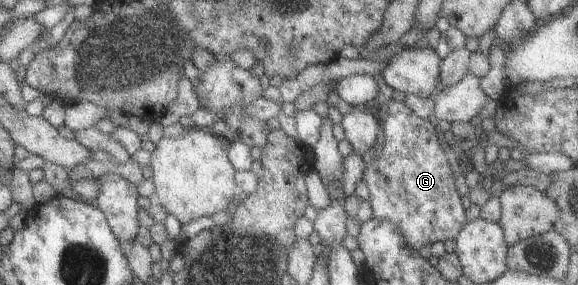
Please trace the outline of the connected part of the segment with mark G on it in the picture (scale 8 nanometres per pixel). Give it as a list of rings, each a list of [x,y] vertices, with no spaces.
[[[391,98],[385,102],[385,116],[381,120],[381,136],[384,133],[384,138],[381,140],[377,156],[373,156],[371,164],[363,168],[360,177],[368,188],[372,216],[379,220],[389,220],[401,234],[405,246],[413,250],[454,238],[467,220],[464,216],[465,210],[459,201],[460,197],[453,185],[455,172],[450,170],[445,151],[437,142],[434,126],[427,119],[417,118],[403,101],[397,102]]]

